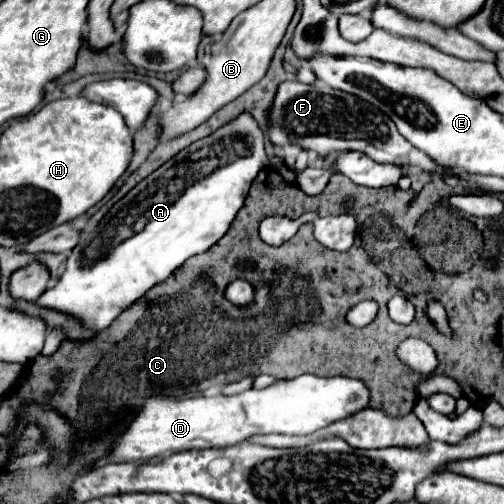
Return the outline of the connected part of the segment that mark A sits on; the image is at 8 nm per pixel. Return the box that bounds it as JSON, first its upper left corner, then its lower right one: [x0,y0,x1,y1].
[38,113,268,333]

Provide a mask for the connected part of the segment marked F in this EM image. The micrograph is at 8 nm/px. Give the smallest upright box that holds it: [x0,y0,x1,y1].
[270,81,448,179]

